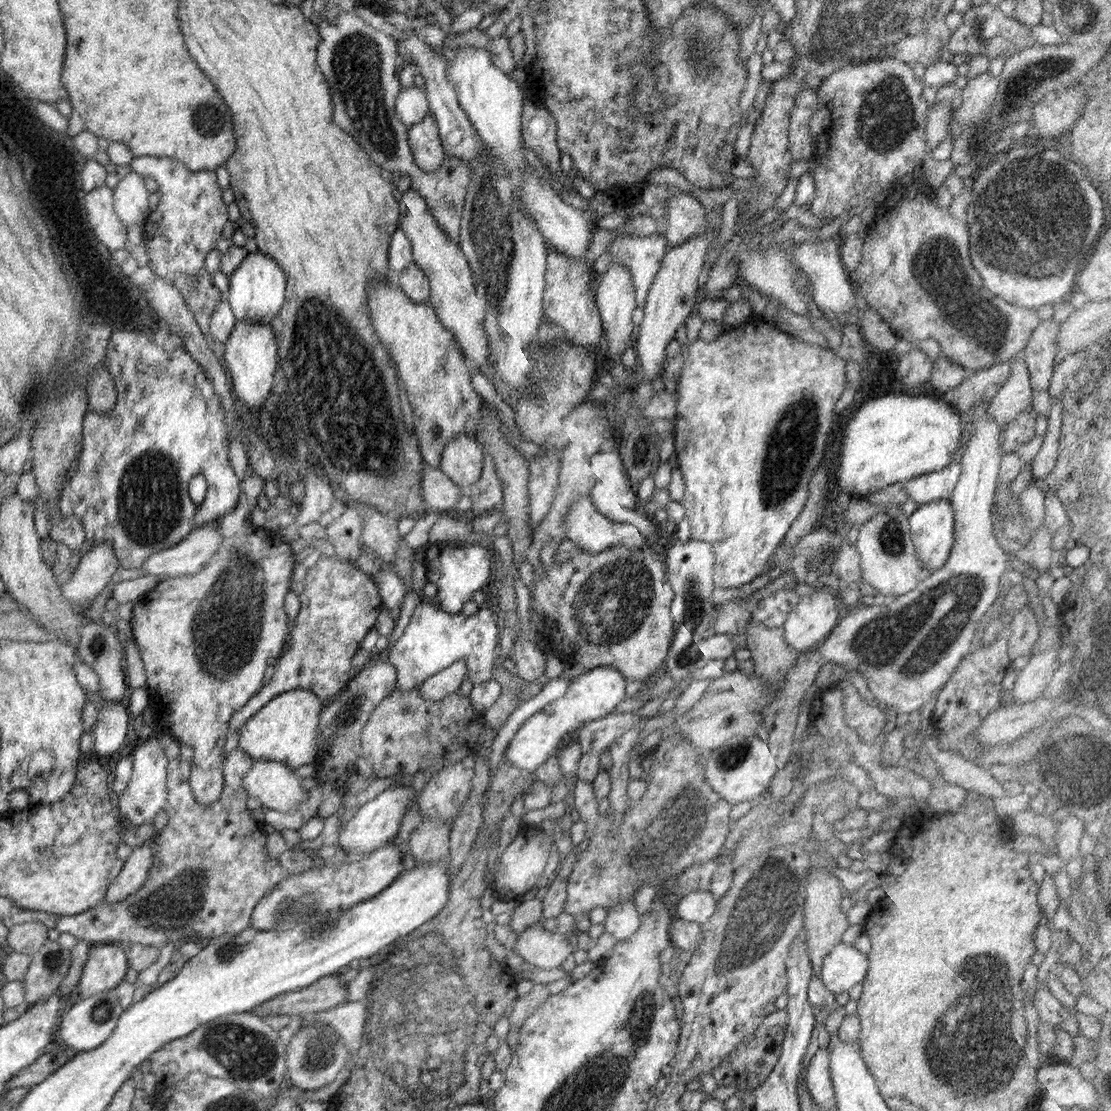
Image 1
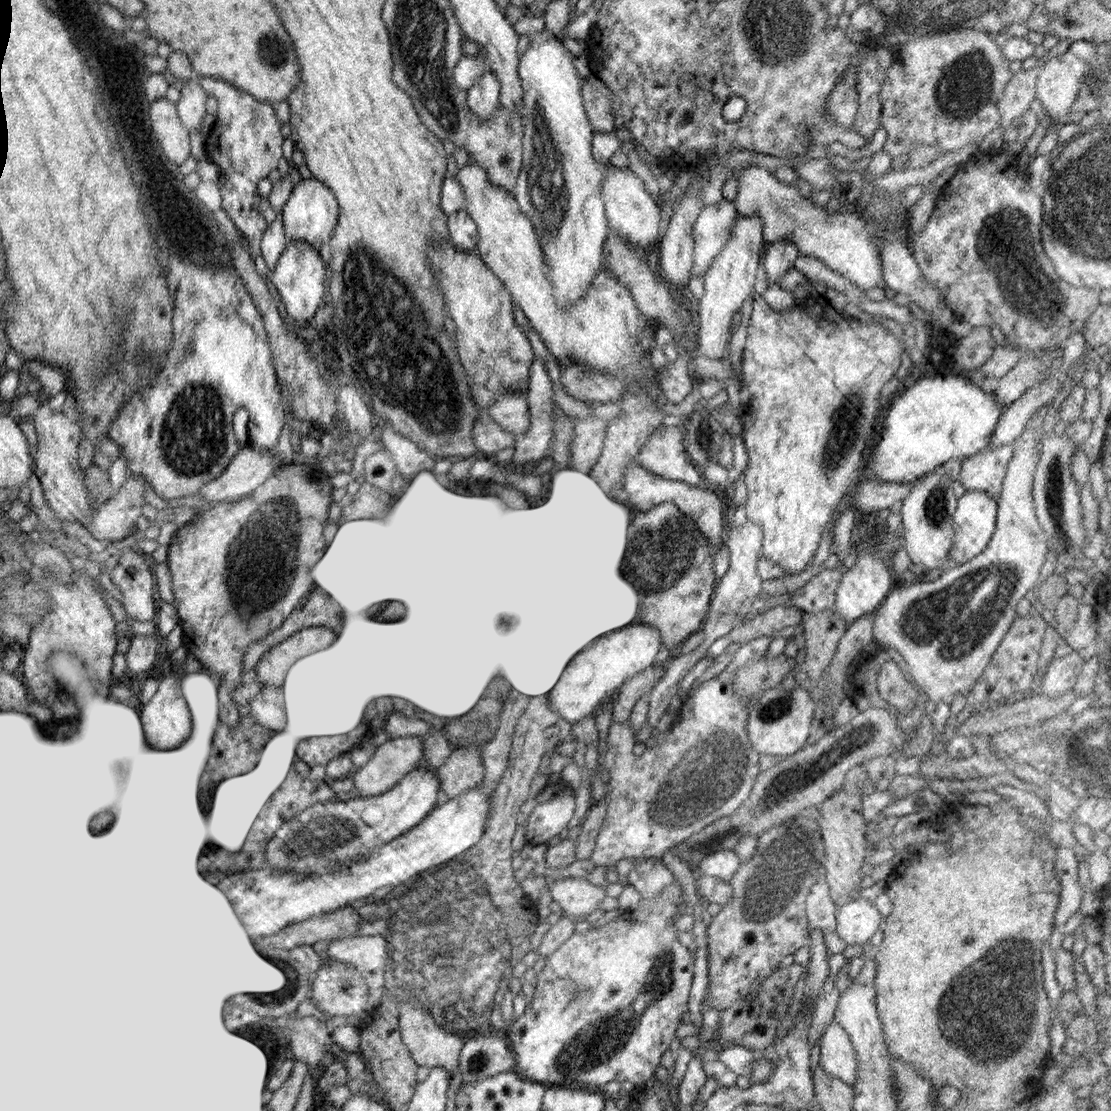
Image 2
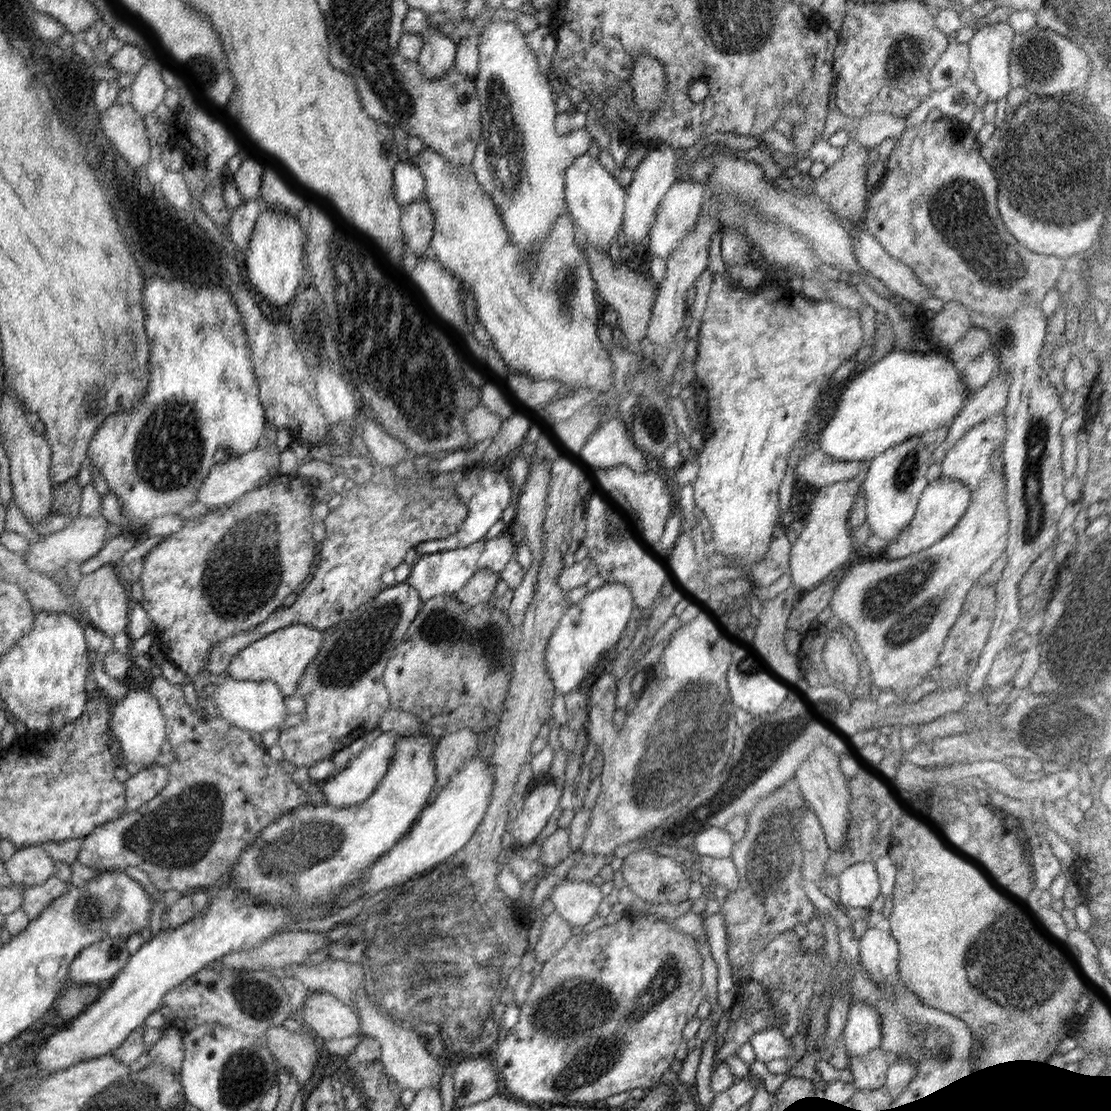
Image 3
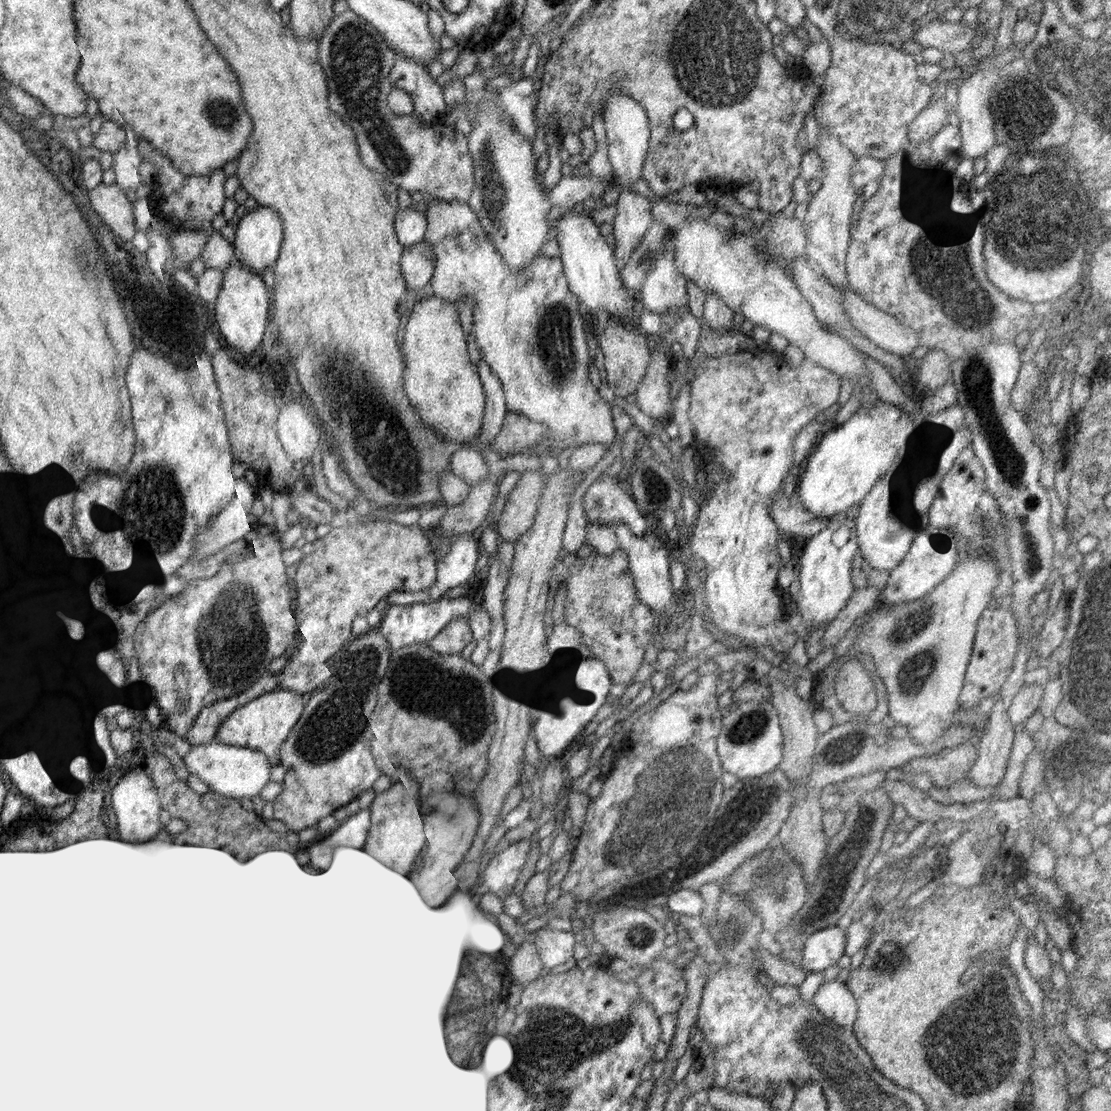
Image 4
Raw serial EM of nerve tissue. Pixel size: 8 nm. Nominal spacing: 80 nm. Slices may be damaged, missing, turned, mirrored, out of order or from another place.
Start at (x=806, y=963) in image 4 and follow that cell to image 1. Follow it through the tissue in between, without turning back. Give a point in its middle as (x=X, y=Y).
(x=843, y=970)

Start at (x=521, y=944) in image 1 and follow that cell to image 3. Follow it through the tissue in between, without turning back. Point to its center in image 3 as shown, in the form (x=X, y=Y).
(x=577, y=903)

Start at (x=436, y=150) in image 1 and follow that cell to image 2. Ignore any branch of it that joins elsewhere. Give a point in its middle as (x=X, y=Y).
(x=483, y=98)

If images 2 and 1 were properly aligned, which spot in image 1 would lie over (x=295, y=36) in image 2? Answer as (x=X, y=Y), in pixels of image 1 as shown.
(x=237, y=102)

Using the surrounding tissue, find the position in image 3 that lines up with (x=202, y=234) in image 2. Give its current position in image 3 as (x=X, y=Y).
(x=166, y=238)

